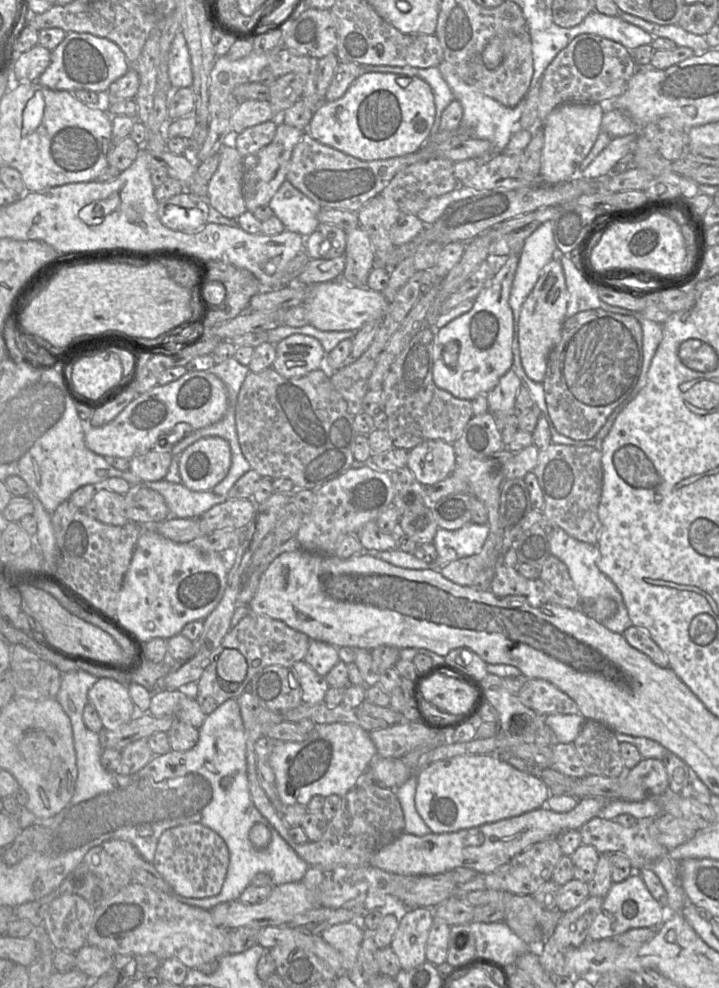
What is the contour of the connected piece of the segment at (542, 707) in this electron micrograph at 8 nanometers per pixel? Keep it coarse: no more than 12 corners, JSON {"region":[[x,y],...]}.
{"region":[[542,679],[517,696],[545,717],[579,714],[574,700]]}

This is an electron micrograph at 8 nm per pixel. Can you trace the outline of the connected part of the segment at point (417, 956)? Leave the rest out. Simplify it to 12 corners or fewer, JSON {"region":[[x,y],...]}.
{"region":[[408,909],[390,948],[402,970],[426,962],[433,909]]}

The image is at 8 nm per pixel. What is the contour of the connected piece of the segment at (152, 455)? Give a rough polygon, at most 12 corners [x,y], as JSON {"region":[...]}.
{"region":[[169,451],[131,458],[129,470],[143,483],[163,480]]}

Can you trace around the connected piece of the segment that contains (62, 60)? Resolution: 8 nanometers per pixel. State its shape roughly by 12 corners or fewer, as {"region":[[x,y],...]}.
{"region":[[68,32],[37,81],[106,93],[129,69],[114,42]]}

